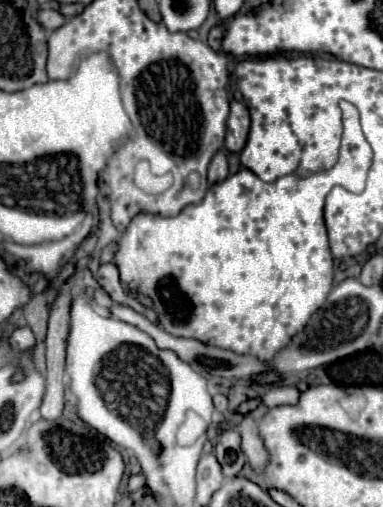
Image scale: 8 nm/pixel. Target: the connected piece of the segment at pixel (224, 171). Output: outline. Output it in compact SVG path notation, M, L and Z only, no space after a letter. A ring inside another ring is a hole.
M218 151L212 161L210 161L210 167L208 167L208 183L216 183L216 181L222 181L226 179L228 175L228 161L226 161L226 151Z

